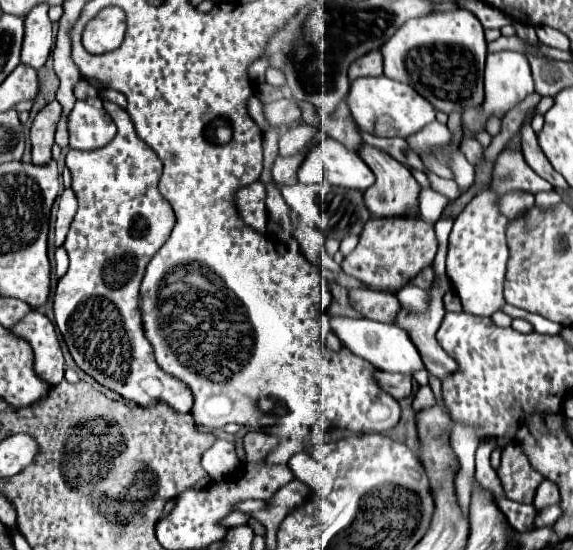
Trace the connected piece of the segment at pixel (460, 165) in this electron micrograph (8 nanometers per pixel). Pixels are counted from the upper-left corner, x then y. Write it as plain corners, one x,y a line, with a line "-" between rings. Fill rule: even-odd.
456,151
456,153
452,155
450,167
452,167
452,171
454,171
454,181
458,183
460,191
462,194
466,193
466,191
472,187
472,183
474,183
474,165
468,163
460,151

